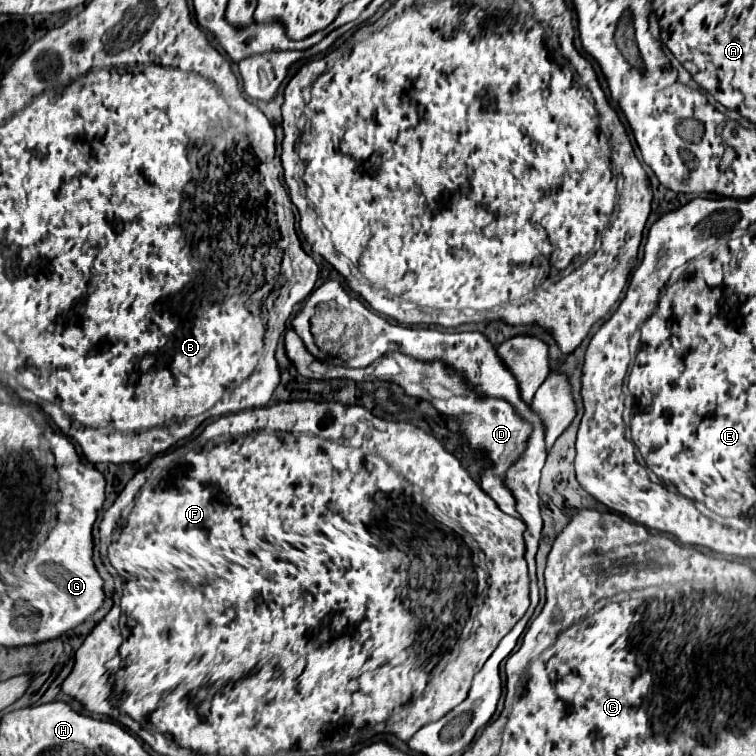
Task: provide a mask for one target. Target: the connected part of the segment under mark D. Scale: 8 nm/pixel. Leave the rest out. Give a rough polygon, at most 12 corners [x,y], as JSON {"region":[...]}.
{"region":[[395,353],[407,395],[459,419],[489,455],[481,489],[521,519],[505,473],[533,425],[443,361]]}

